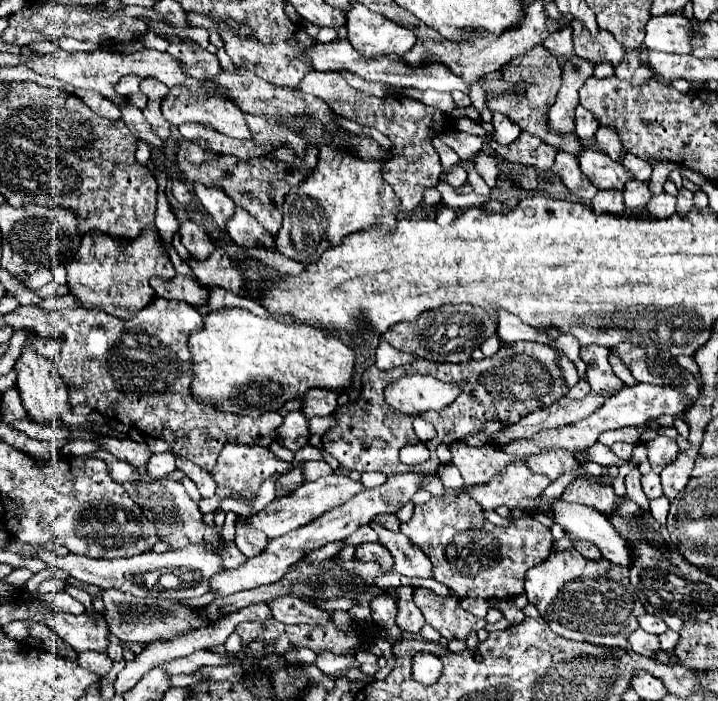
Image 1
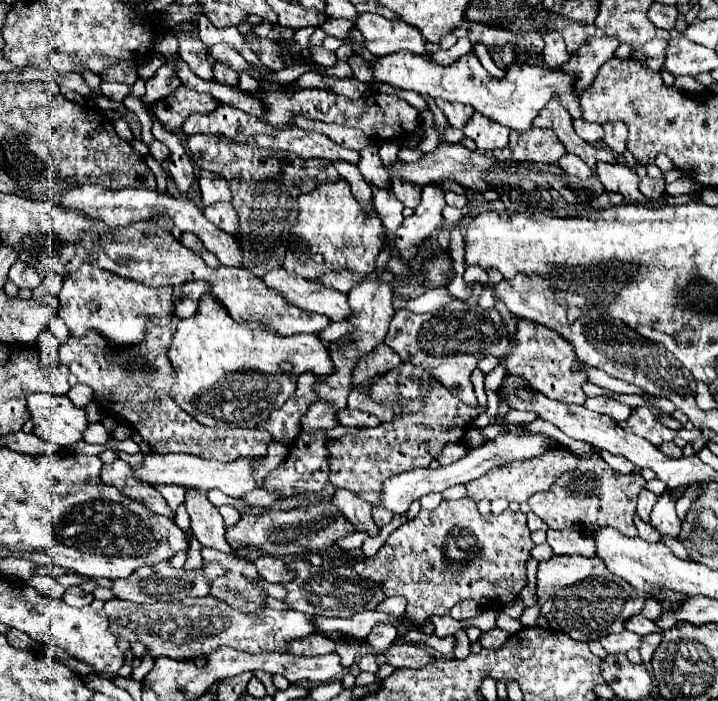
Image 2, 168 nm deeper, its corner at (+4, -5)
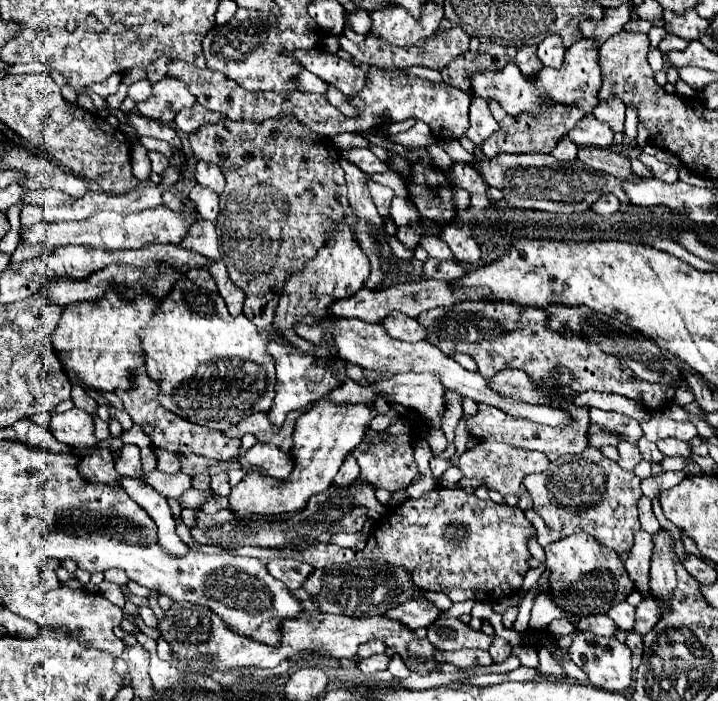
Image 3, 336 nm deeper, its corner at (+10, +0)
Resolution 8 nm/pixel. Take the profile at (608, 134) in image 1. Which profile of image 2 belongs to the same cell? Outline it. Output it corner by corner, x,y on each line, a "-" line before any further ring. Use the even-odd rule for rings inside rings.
604,123
604,143
616,153
622,155
626,151
626,141
628,141
628,131
624,123

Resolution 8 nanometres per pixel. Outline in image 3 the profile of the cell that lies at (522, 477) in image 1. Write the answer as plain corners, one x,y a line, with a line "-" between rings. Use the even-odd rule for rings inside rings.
480,442
478,446
466,450
460,457
458,467
465,478
476,478
486,480
486,488
498,490
500,494
522,494
526,492
522,486
522,478
532,472
544,472
548,466
548,458
540,452
530,450
516,450
512,446
498,442

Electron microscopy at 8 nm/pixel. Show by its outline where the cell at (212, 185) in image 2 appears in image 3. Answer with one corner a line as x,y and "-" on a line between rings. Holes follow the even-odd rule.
198,162
196,180
198,180
200,186
212,188
216,194
220,194
224,190
224,186
226,186
222,170
216,164
210,164
210,162

